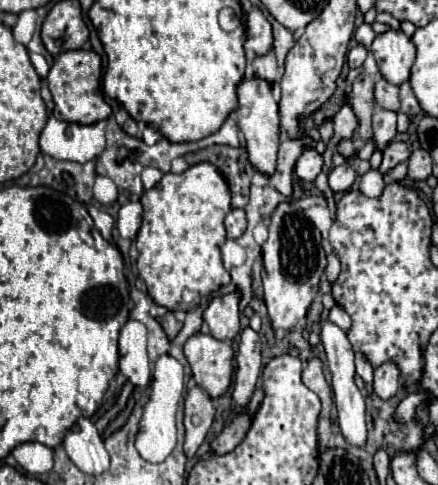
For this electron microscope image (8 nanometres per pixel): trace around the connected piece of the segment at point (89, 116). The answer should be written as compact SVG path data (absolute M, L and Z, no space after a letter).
M76 49L76 51L60 53L54 59L48 73L48 87L54 99L54 115L70 123L96 123L96 121L108 119L110 107L102 97L100 79L102 79L102 63L96 51Z

